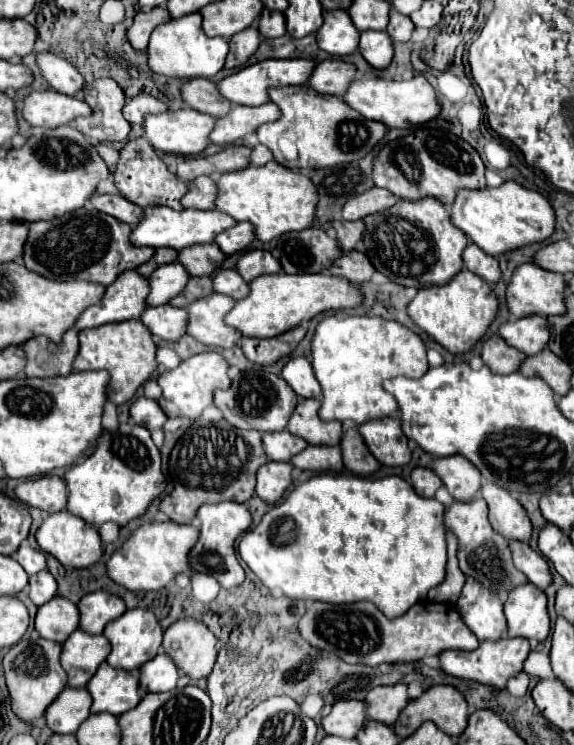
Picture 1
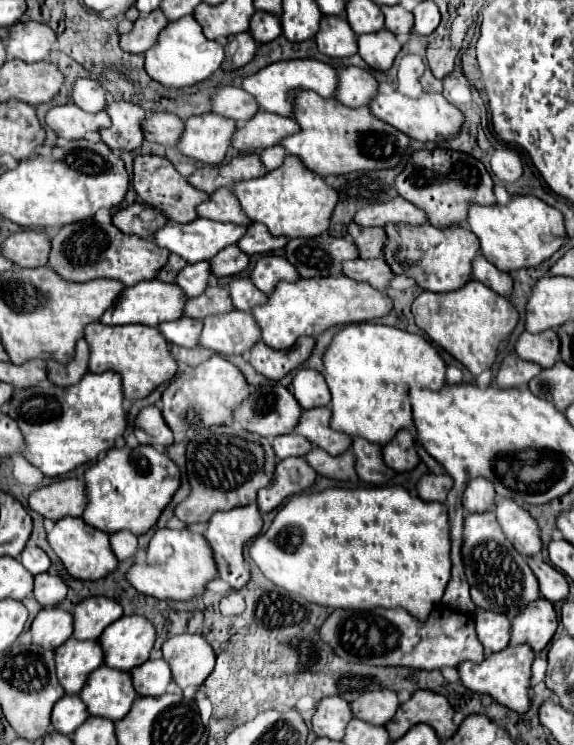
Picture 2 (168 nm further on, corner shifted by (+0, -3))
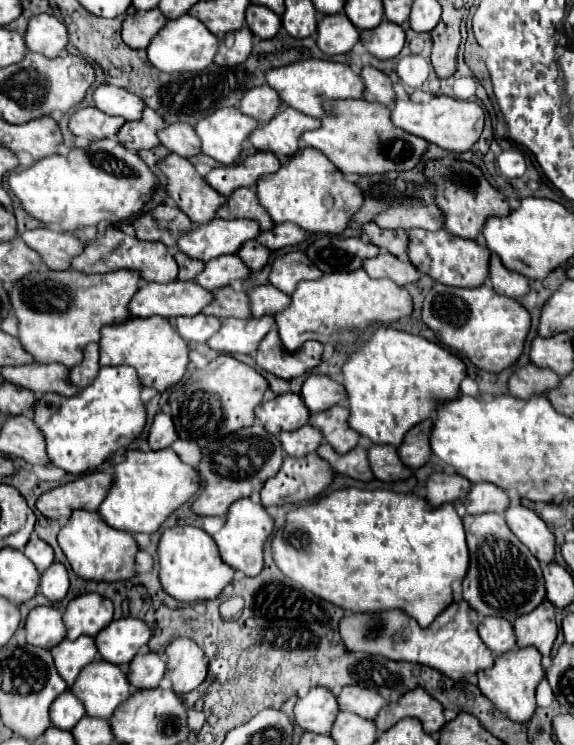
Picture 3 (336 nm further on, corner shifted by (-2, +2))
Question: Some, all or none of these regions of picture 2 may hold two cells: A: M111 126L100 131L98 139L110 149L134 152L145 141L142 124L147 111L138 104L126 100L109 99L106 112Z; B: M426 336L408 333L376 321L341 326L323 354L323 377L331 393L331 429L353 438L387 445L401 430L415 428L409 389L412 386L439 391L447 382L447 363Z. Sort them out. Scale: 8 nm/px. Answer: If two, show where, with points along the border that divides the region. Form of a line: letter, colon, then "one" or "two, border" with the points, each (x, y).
A: one
B: one

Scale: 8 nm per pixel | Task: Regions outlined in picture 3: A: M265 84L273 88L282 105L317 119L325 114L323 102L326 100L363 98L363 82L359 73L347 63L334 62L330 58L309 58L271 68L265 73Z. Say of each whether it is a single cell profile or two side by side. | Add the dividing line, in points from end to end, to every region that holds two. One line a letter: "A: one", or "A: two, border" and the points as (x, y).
A: one

